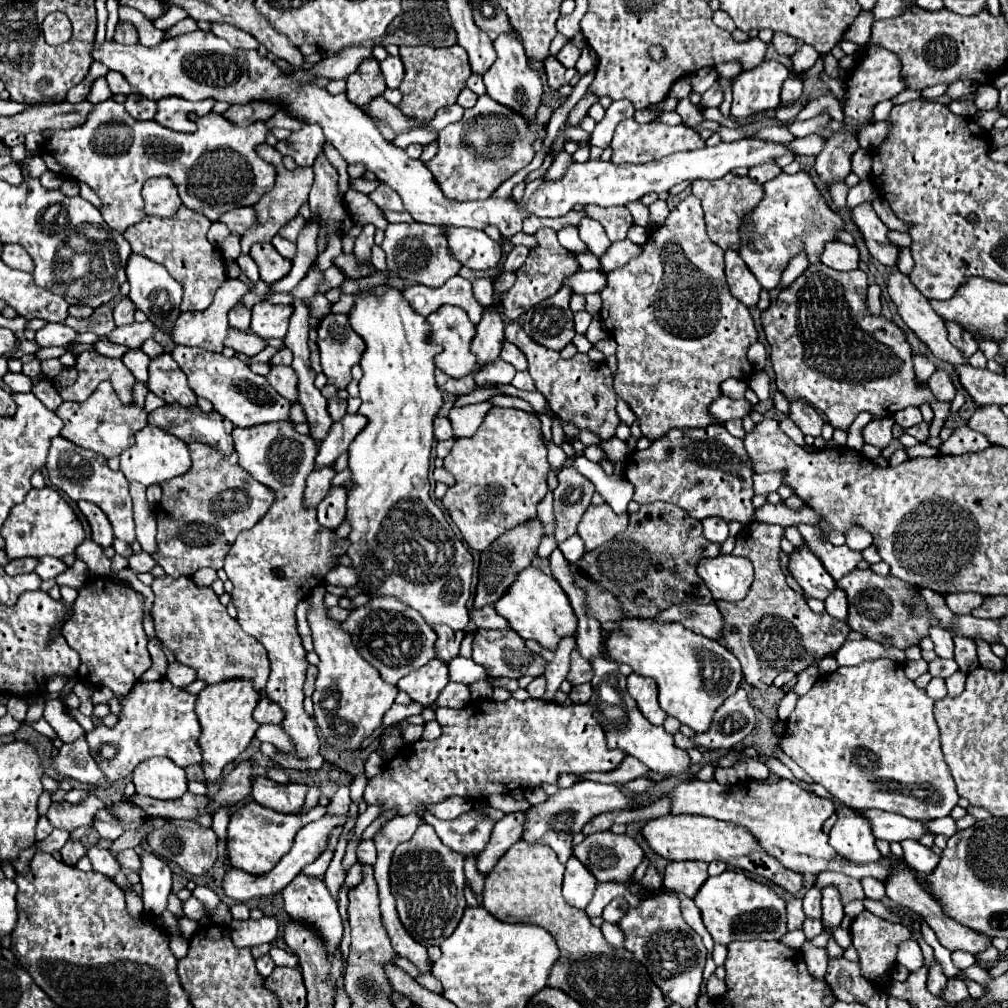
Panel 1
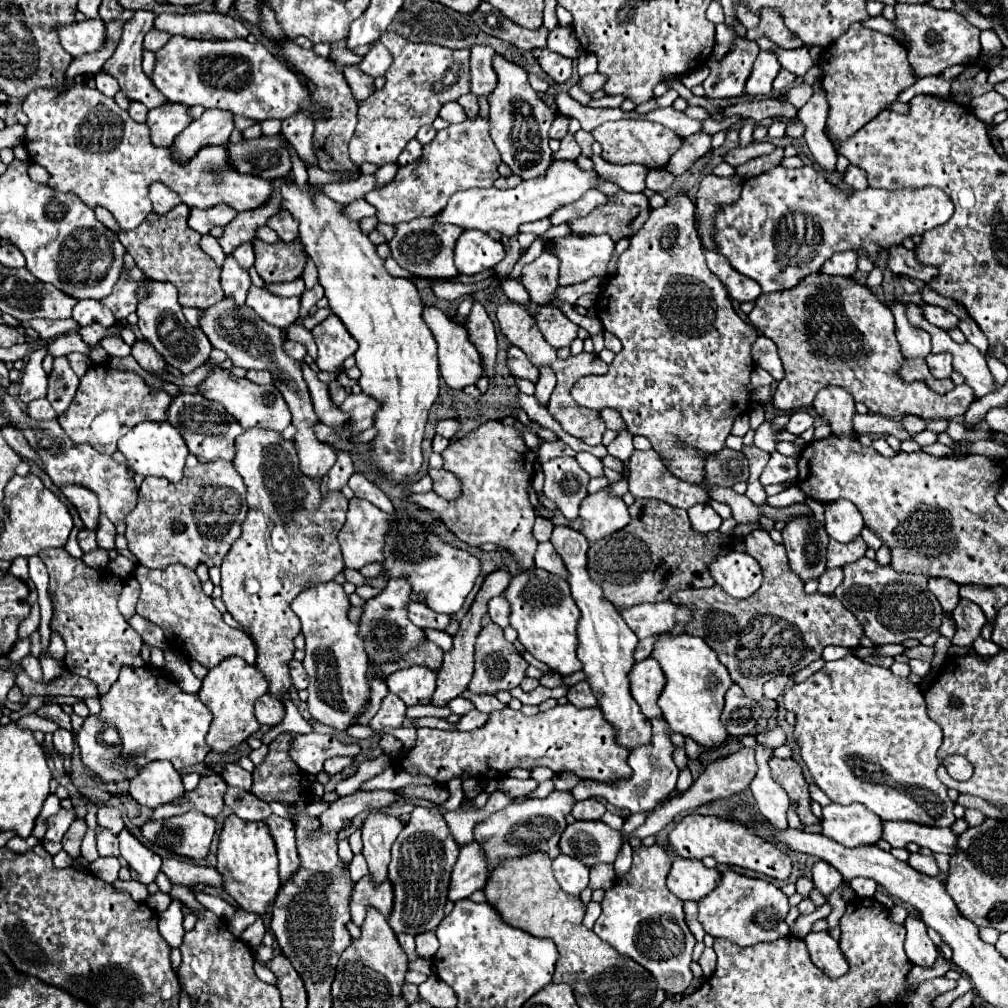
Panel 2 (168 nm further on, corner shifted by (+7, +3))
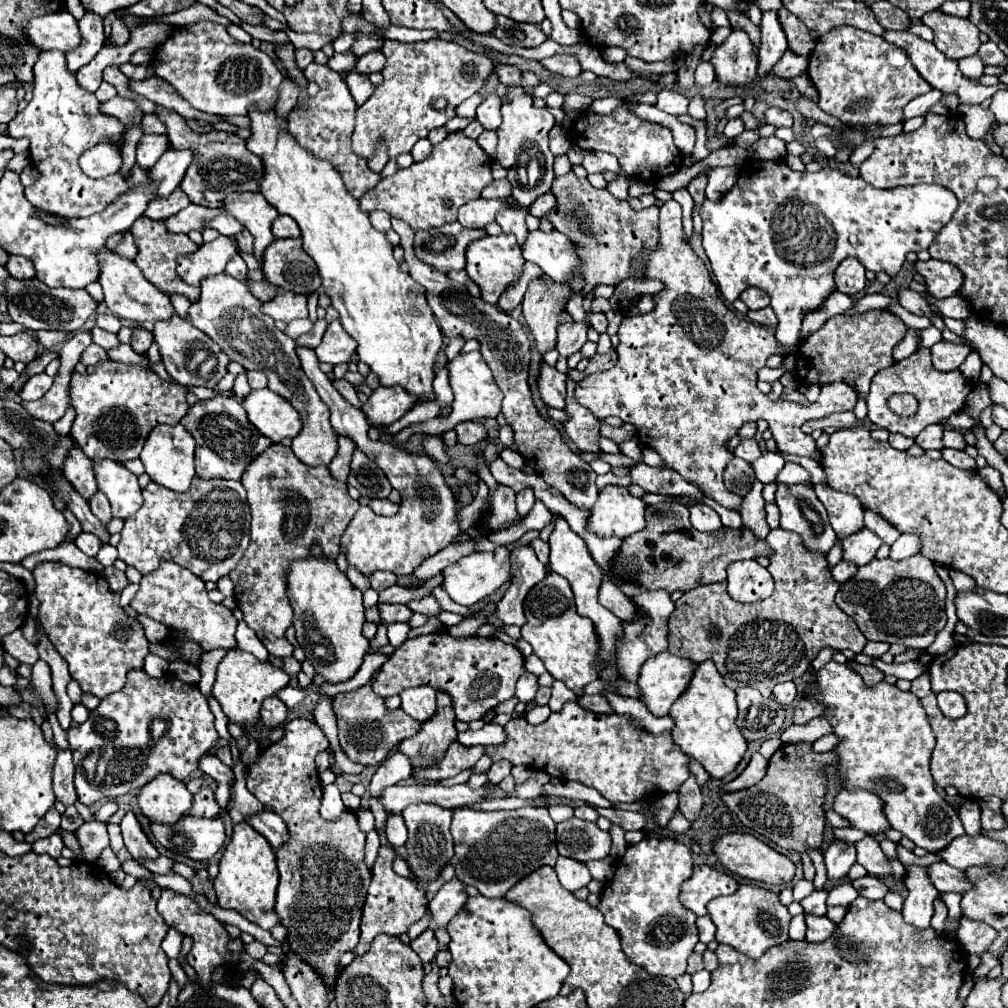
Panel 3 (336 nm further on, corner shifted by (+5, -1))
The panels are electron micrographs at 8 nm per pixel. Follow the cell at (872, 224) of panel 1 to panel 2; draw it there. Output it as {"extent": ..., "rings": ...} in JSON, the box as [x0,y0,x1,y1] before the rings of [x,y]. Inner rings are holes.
{"extent":[886,245,936,281],"rings":[[[892,245],[886,249],[888,251],[888,269],[896,275],[908,275],[912,279],[918,279],[918,281],[928,281],[932,277],[936,277],[936,269],[934,267],[924,267],[920,263],[916,263],[914,259],[914,251],[908,251],[904,249],[902,245]]]}

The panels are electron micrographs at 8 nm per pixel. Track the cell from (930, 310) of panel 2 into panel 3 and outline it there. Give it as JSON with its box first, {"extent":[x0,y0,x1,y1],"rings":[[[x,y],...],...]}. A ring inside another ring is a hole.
{"extent":[898,287,934,319],"rings":[[[908,287],[898,289],[898,303],[900,303],[904,309],[908,309],[910,313],[924,315],[924,317],[930,317],[930,319],[934,317],[934,313],[930,311],[926,299],[924,299],[918,291],[912,291],[912,289],[908,289]]]}

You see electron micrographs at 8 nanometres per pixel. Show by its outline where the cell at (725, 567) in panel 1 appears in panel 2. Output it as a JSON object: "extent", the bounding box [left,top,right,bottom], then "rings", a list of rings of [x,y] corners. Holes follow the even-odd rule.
{"extent":[708,551,762,599],"rings":[[[730,551],[716,557],[708,571],[716,585],[720,585],[730,597],[736,599],[746,599],[762,583],[762,569],[758,561],[740,551]]]}

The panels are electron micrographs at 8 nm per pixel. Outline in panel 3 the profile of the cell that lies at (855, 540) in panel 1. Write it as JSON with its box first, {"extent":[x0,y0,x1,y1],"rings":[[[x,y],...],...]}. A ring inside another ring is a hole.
{"extent":[814,483,864,539],"rings":[[[824,483],[814,485],[814,489],[828,511],[832,529],[836,531],[838,539],[844,539],[846,535],[852,535],[852,531],[858,531],[858,527],[864,527],[862,503],[854,499],[854,495],[834,491]]]}

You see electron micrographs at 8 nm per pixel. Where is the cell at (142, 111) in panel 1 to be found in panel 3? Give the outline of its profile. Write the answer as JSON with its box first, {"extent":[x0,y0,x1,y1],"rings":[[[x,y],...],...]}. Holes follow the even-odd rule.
{"extent":[142,115,166,135],"rings":[[[144,115],[142,121],[142,131],[144,133],[154,133],[154,135],[166,135],[166,125],[158,119],[158,115]]]}

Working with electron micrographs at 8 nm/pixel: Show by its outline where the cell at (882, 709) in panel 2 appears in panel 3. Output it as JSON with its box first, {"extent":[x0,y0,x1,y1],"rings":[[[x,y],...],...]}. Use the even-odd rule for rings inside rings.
{"extent":[810,661,966,853],"rings":[[[836,661],[818,669],[816,681],[820,691],[814,691],[810,697],[828,707],[824,717],[832,723],[834,735],[842,737],[834,747],[834,753],[840,759],[838,777],[842,785],[874,791],[886,803],[884,811],[890,825],[928,853],[938,853],[956,837],[966,835],[954,807],[934,791],[930,773],[934,733],[930,731],[930,723],[918,697],[884,681],[878,687],[866,689],[858,673]]]}

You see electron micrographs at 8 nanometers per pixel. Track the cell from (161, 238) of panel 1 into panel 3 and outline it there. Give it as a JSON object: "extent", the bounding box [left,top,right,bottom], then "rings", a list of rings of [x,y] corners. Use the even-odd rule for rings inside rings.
{"extent":[132,217,198,301],"rings":[[[146,217],[138,219],[132,225],[132,231],[134,231],[136,245],[138,245],[138,255],[136,255],[134,263],[138,265],[142,275],[164,293],[182,293],[182,295],[190,297],[190,301],[198,299],[198,287],[190,287],[190,285],[182,283],[182,279],[178,279],[178,275],[176,275],[176,259],[180,255],[190,255],[194,249],[198,249],[198,245],[192,243],[188,235],[170,235],[166,231],[166,227],[162,227],[162,221],[150,221]]]}

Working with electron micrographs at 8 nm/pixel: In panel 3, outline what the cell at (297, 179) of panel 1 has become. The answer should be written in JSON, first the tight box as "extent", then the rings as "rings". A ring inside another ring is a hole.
{"extent":[176,235,236,287],"rings":[[[220,235],[216,241],[198,247],[198,251],[194,251],[192,255],[178,257],[176,273],[184,283],[198,287],[200,279],[204,279],[206,275],[222,273],[226,261],[234,257],[234,253],[236,253],[234,241],[230,237]]]}

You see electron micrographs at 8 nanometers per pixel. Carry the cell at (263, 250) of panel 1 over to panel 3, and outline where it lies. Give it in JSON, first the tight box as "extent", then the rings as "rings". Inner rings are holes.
{"extent":[264,239,322,293],"rings":[[[274,239],[264,253],[264,277],[284,291],[316,293],[322,287],[318,267],[302,249],[300,239]]]}

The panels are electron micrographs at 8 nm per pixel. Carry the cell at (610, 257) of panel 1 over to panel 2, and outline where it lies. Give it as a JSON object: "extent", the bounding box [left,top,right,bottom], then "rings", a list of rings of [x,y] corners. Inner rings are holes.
{"extent":[552,235,616,285],"rings":[[[568,235],[562,239],[554,239],[556,247],[552,253],[560,259],[560,285],[574,285],[582,283],[592,277],[606,277],[608,275],[608,263],[614,255],[616,243],[608,235],[588,235],[588,237],[578,237],[578,235]]]}

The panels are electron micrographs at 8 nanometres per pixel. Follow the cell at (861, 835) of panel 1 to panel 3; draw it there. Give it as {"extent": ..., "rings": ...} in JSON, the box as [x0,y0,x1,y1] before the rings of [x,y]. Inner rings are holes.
{"extent":[834,789,890,833],"rings":[[[842,789],[836,795],[834,811],[846,817],[852,827],[866,833],[884,833],[890,829],[890,823],[884,815],[882,799],[866,789]]]}

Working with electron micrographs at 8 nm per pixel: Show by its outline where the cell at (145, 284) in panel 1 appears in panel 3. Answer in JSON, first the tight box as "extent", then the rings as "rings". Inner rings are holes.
{"extent":[154,319,230,389],"rings":[[[170,319],[172,323],[156,323],[154,325],[154,341],[160,347],[162,363],[170,377],[182,385],[194,385],[194,387],[208,387],[214,389],[218,381],[228,373],[230,357],[202,331],[198,331],[190,321],[186,319]]]}

